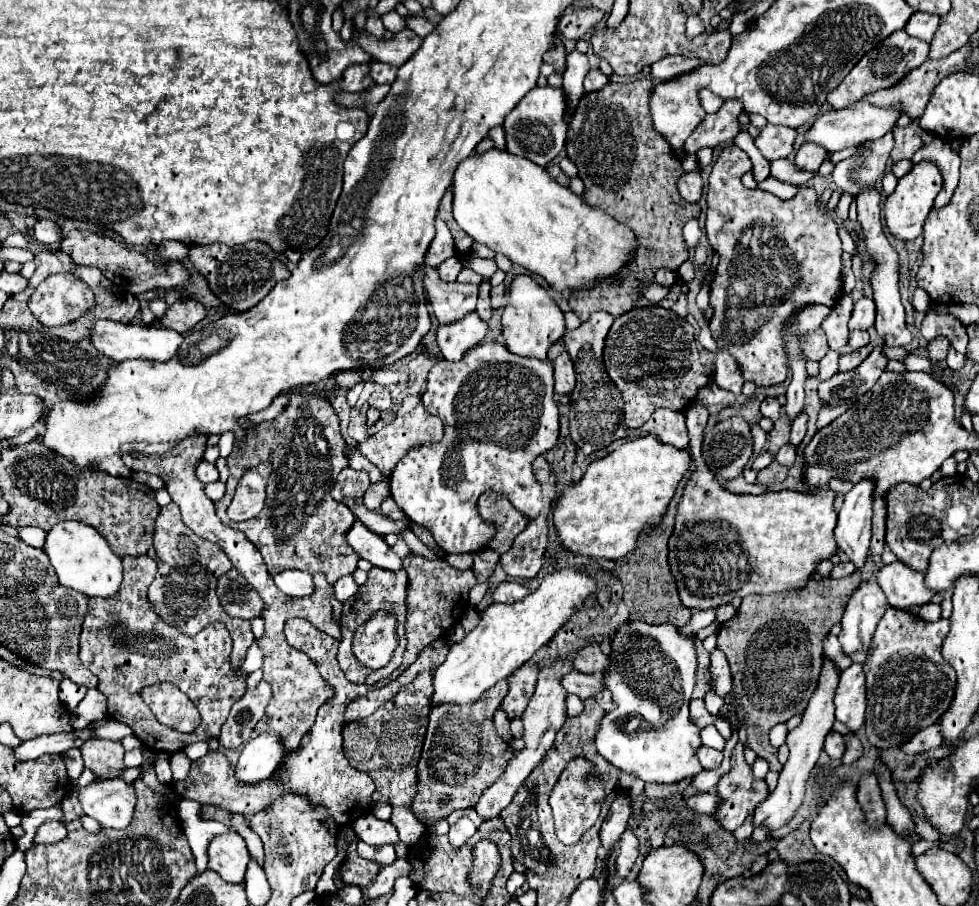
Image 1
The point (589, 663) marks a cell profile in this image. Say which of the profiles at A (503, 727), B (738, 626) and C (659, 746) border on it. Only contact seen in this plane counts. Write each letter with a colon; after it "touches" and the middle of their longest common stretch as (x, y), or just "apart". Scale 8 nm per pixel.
A: apart
B: apart
C: touches (608, 665)

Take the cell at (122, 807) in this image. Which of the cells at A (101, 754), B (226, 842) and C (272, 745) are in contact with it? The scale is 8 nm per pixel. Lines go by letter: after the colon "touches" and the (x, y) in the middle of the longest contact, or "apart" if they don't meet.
A: touches (109, 778)
B: apart
C: apart

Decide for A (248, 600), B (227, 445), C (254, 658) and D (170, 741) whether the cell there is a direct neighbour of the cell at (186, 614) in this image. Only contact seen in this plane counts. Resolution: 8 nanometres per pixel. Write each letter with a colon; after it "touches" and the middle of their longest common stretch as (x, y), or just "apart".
A: touches (222, 604)
B: apart
C: touches (246, 653)
D: touches (176, 626)

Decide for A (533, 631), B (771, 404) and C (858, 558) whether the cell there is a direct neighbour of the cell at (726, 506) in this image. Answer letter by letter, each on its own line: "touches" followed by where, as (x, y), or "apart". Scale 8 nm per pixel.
A: apart
B: apart
C: touches (834, 533)

